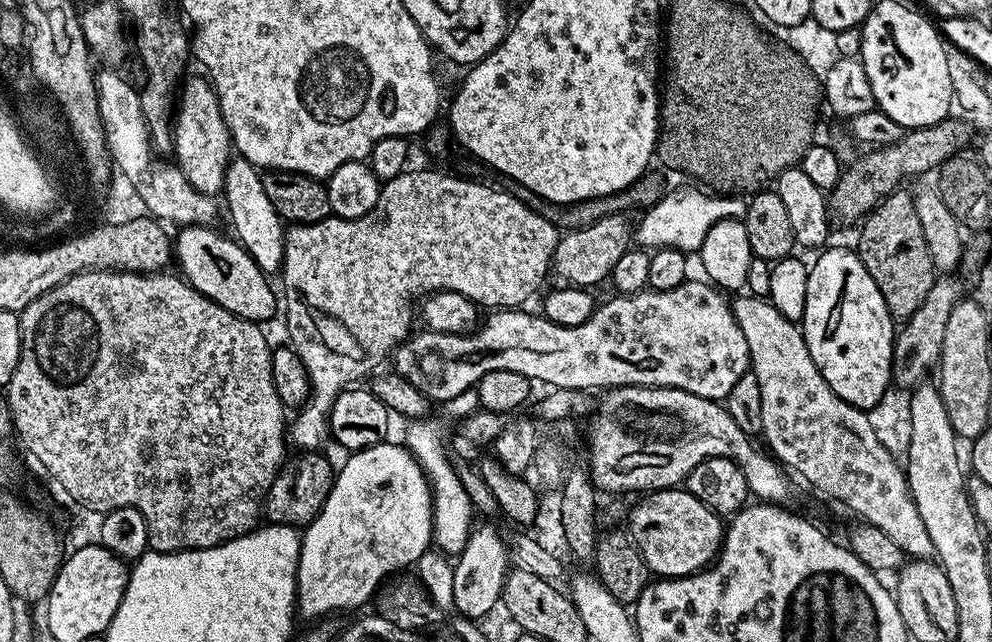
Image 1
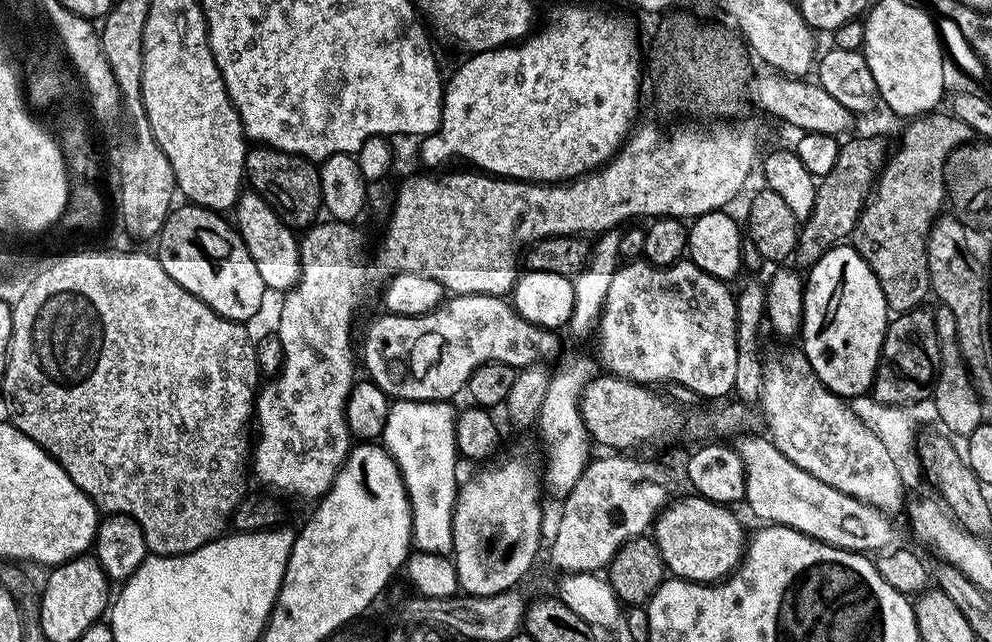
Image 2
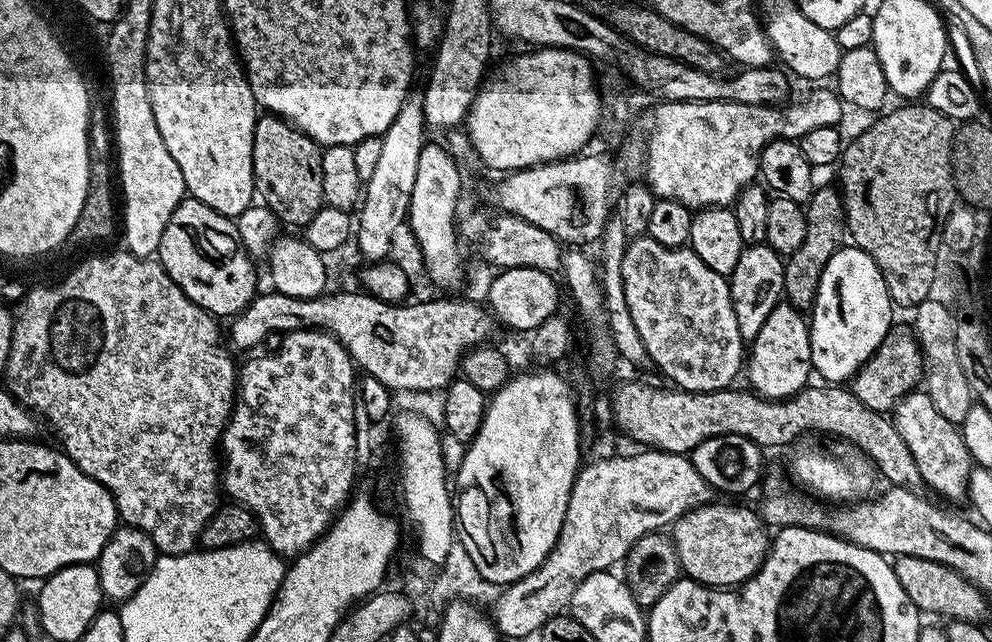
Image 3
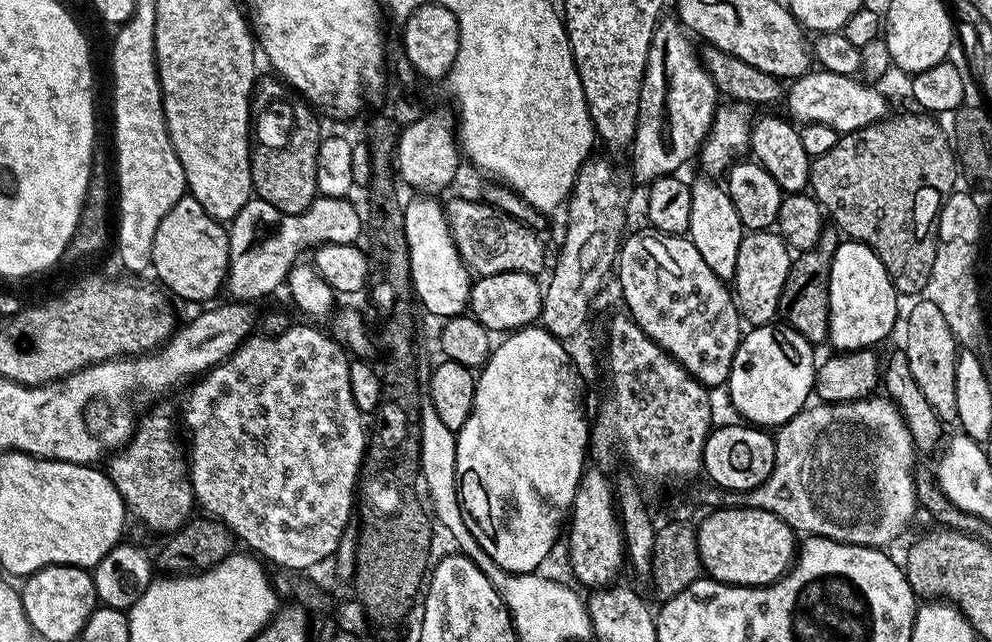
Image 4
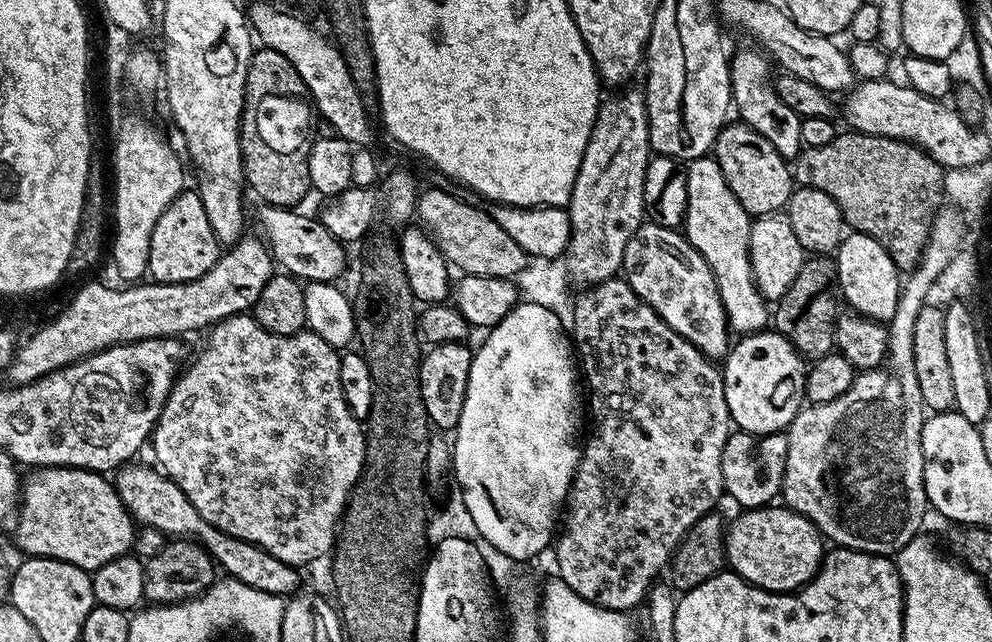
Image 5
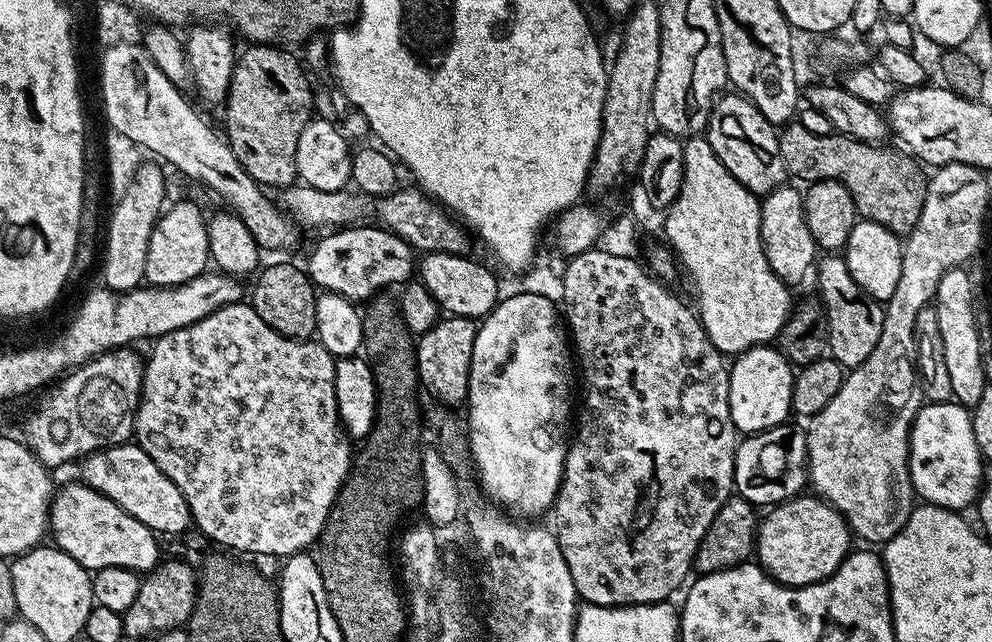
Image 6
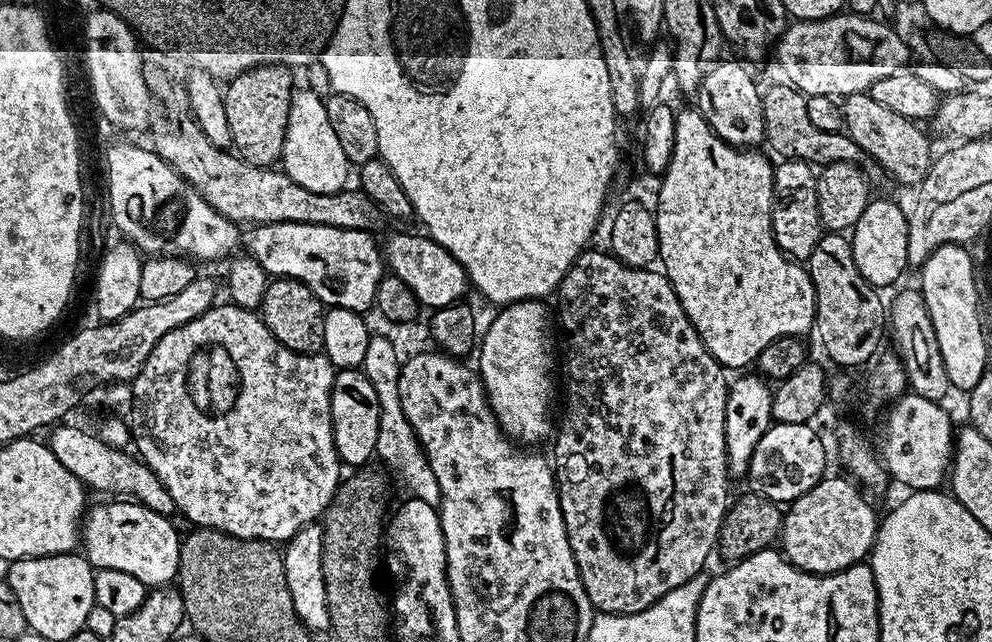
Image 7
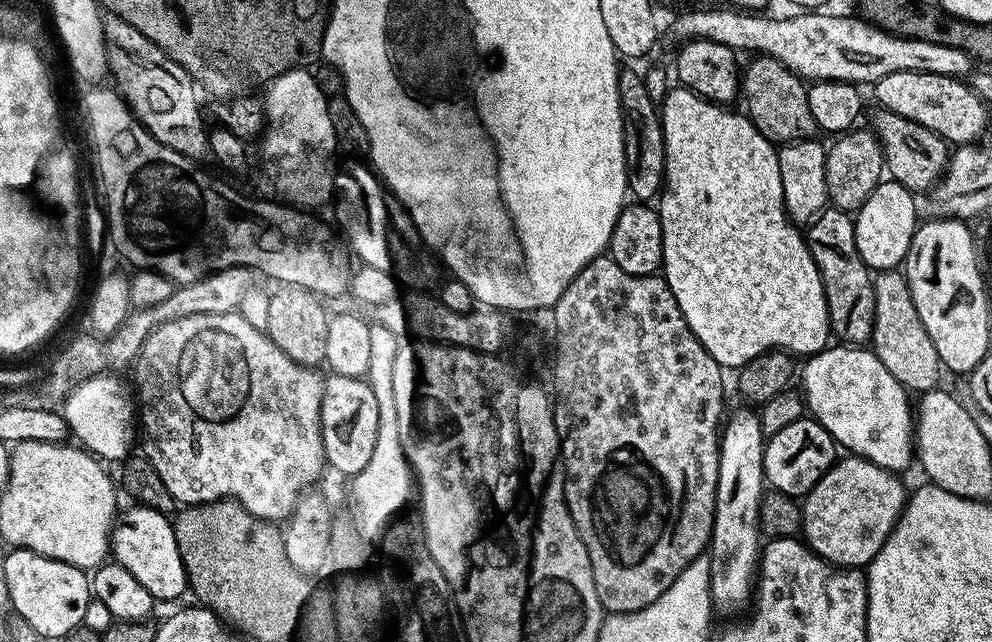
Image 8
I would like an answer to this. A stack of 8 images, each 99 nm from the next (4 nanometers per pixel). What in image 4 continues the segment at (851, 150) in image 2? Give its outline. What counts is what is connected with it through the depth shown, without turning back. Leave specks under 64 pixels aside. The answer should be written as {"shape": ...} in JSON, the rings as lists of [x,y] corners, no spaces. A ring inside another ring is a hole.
{"shape":[[[825,227],[818,242],[810,250],[799,253],[786,274],[786,286],[782,286],[779,319],[789,328],[798,330],[813,346],[820,346],[828,340],[828,319],[830,318],[830,266],[834,254],[842,243],[842,236],[835,227]]]}

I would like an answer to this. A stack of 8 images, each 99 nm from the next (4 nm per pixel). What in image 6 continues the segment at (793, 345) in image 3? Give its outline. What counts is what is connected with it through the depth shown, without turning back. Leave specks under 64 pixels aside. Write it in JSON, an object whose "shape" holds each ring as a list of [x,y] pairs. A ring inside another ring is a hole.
{"shape":[[[779,347],[747,348],[733,360],[728,369],[728,401],[737,433],[765,432],[785,423],[792,412],[794,368]]]}

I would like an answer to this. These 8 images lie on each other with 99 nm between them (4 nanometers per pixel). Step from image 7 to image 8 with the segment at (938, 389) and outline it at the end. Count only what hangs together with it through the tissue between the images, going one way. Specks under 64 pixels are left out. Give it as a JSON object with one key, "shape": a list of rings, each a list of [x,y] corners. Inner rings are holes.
{"shape":[[[884,270],[874,280],[874,320],[870,347],[876,357],[898,378],[909,393],[923,394],[932,391],[941,383],[942,365],[918,310],[914,310],[914,298],[910,298],[910,286],[903,271]]]}

